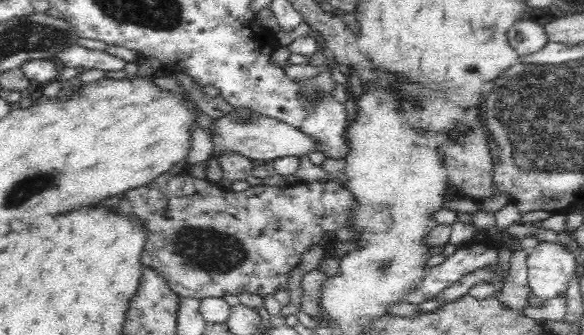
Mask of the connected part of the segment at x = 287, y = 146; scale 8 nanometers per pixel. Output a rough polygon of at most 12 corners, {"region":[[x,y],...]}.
{"region":[[236,108],[213,122],[221,152],[252,161],[305,156],[317,143]]}

